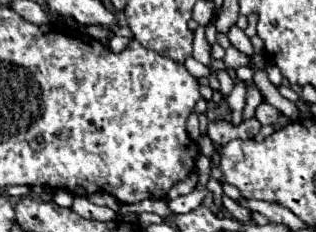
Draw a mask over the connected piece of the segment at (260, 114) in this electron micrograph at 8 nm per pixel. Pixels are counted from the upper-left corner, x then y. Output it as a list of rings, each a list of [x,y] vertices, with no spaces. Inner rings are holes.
[[[261,103],[255,111],[255,117],[261,125],[275,125],[279,119],[279,111],[275,107],[271,107],[269,103]]]

